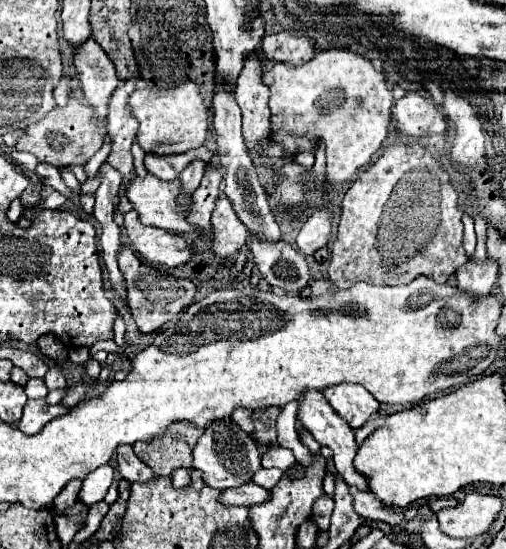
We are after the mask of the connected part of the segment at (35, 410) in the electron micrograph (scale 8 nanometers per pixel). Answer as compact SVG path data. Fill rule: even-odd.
M29 399L25 409L23 409L23 417L21 423L17 423L17 427L25 433L25 435L35 435L39 433L49 421L53 421L55 417L61 417L63 413L69 413L69 407L65 407L63 403L59 405L49 405L47 399Z

